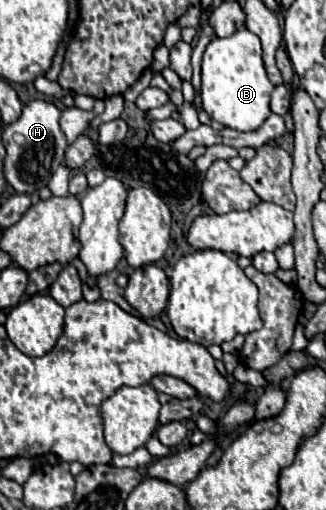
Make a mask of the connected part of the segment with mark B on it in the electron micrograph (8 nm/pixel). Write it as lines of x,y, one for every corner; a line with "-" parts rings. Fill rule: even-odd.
240,29
234,35
220,39
214,37
202,59
202,107
204,111
224,127
236,131
254,131
266,117
270,117
270,93
274,85
270,83
264,63
258,35
248,29

